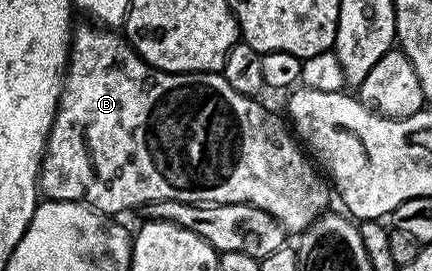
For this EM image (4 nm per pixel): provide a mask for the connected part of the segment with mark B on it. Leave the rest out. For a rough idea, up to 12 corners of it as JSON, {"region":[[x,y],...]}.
{"region":[[69,46],[40,195],[102,214],[254,204],[303,234],[331,188],[221,72]]}

